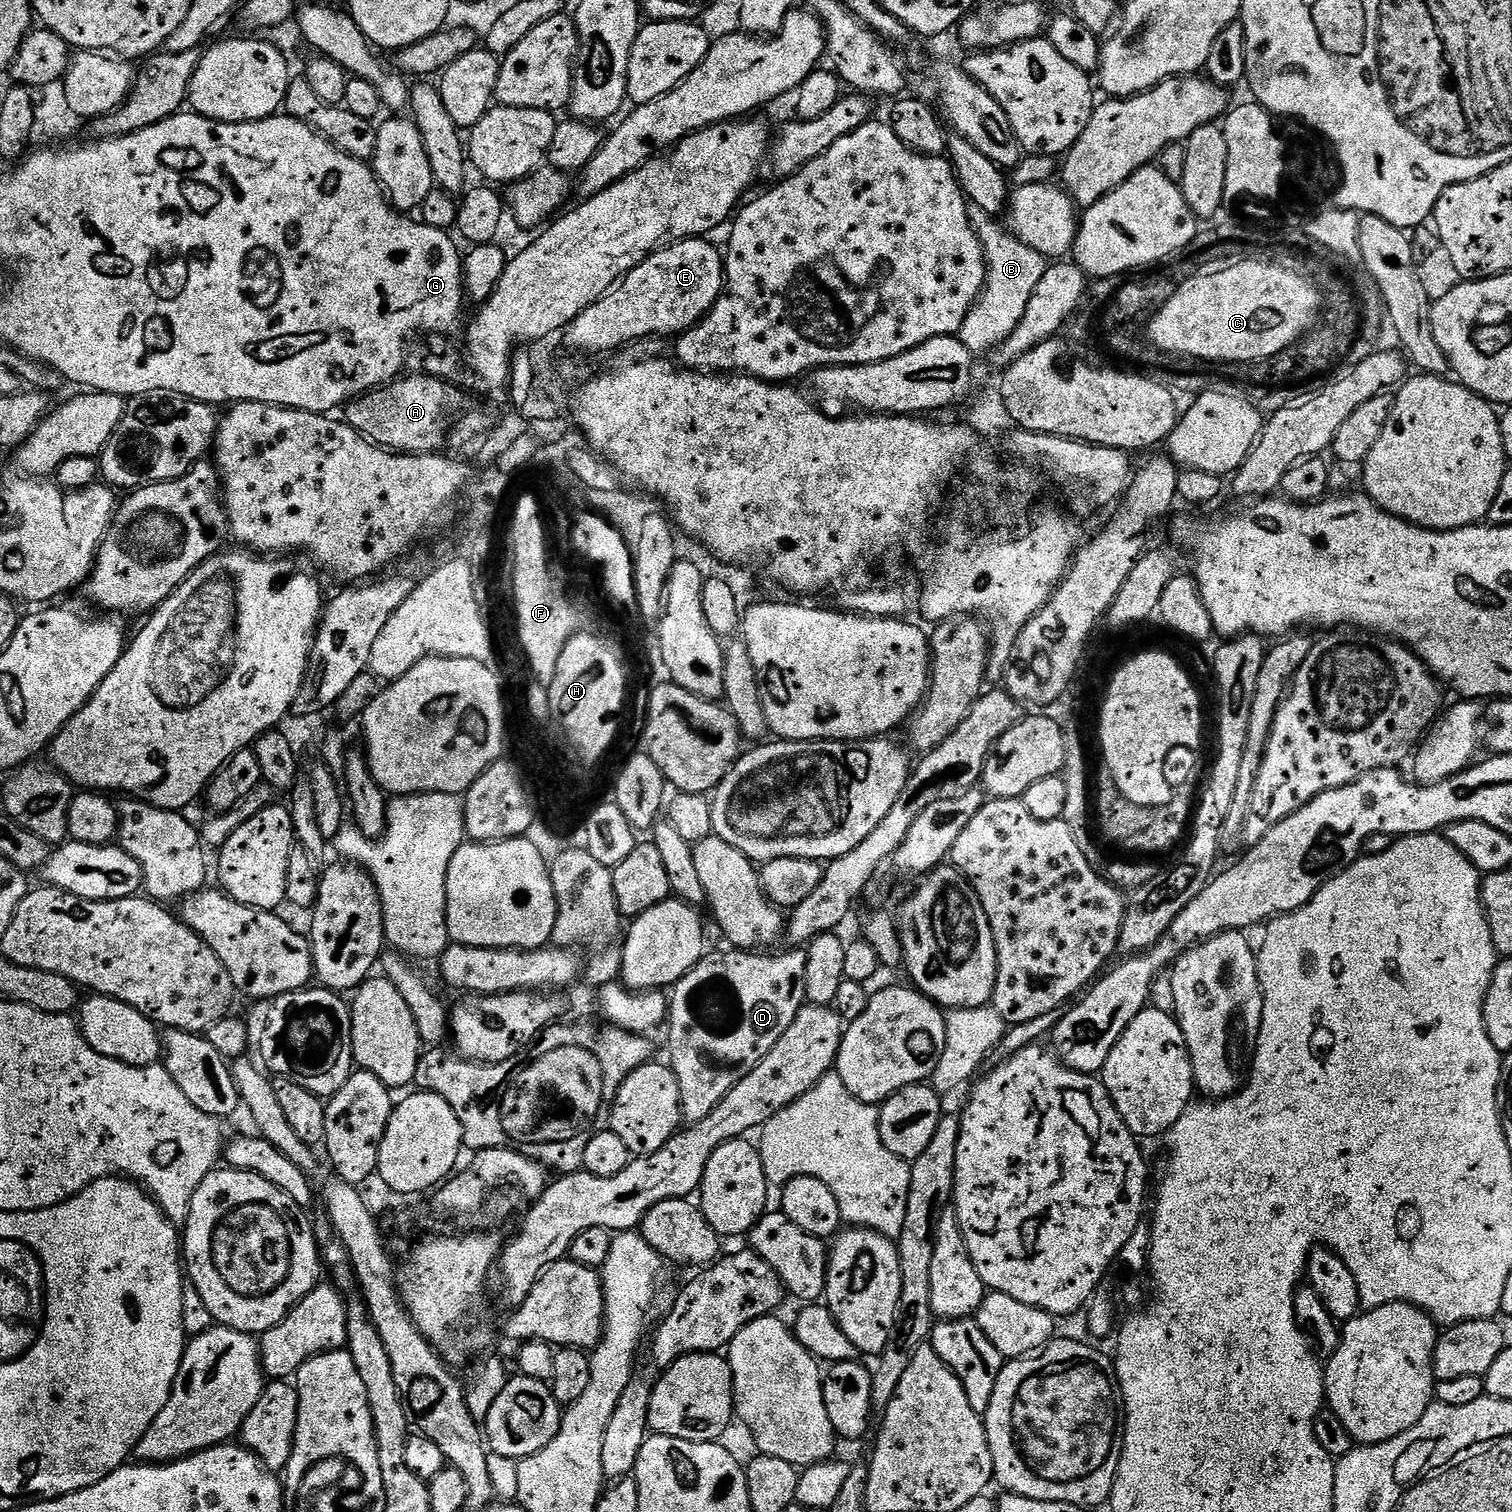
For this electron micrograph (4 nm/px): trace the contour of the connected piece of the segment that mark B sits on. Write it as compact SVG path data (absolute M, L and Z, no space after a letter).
M968 201L966 216L970 220L971 228L978 234L980 245L983 246L987 278L984 291L963 320L958 338L973 354L988 351L991 353L1004 343L1025 316L1026 306L1029 305L1035 287L1042 280L1048 261L1009 232L997 217L983 210L978 203Z

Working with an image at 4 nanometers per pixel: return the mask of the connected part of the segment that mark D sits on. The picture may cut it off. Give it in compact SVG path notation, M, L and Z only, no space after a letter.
M752 950L709 951L671 989L668 1028L668 1052L672 1055L670 1067L678 1078L680 1111L683 1119L695 1122L706 1118L742 1078L770 1054L770 1050L790 1030L790 1022L805 1007L807 951L788 950L781 956L756 956Z

